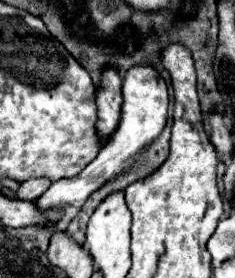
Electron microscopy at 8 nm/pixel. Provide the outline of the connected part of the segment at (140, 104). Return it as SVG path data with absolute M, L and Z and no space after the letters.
M136 65L128 69L122 81L122 95L124 95L122 119L112 139L100 149L98 157L82 173L70 179L60 179L50 185L50 189L36 201L36 205L42 211L88 199L96 189L100 189L108 179L112 179L122 169L126 159L136 155L142 147L146 147L160 135L160 131L166 125L166 111L168 111L168 87L160 77L160 73L150 65Z

